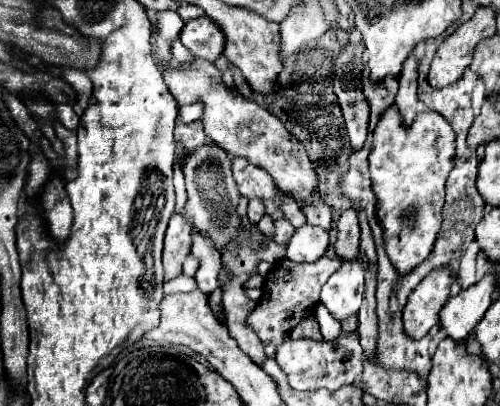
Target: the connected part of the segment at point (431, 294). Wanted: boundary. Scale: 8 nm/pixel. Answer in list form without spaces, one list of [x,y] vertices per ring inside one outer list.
[[[440,267],[426,275],[424,281],[412,291],[402,311],[406,335],[412,335],[412,339],[422,339],[428,335],[428,331],[438,323],[440,309],[448,301],[452,281],[452,271],[448,267]]]

